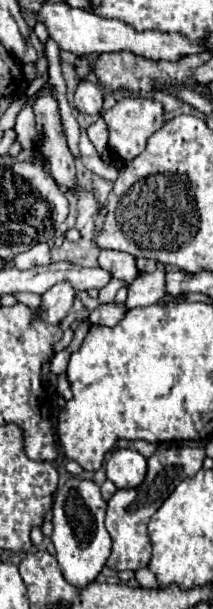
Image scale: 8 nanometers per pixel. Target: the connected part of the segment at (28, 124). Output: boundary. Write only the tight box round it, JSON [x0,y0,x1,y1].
[16,92,40,150]

